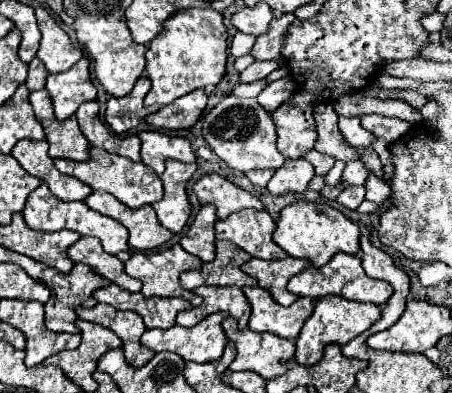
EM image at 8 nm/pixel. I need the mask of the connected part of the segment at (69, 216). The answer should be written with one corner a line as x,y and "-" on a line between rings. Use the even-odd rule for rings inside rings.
41,183
27,199
27,205
23,209
23,217
25,217
25,223
35,229
35,231
47,231
47,233
53,233
53,231
61,231
61,229
71,229
71,231
77,231
79,235
93,235
101,241
103,249
109,253
109,255
117,255
119,251
129,251
129,235
127,235
127,229
111,219
111,217
105,217
105,215
99,215
97,211
91,211
83,201
73,201
73,203
67,203
67,201
61,201
57,199
49,187
45,183

